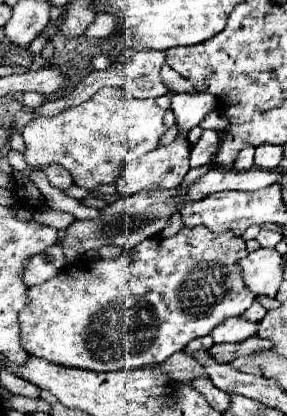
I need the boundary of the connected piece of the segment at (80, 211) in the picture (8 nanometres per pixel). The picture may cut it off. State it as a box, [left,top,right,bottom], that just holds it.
[31,172,101,220]

